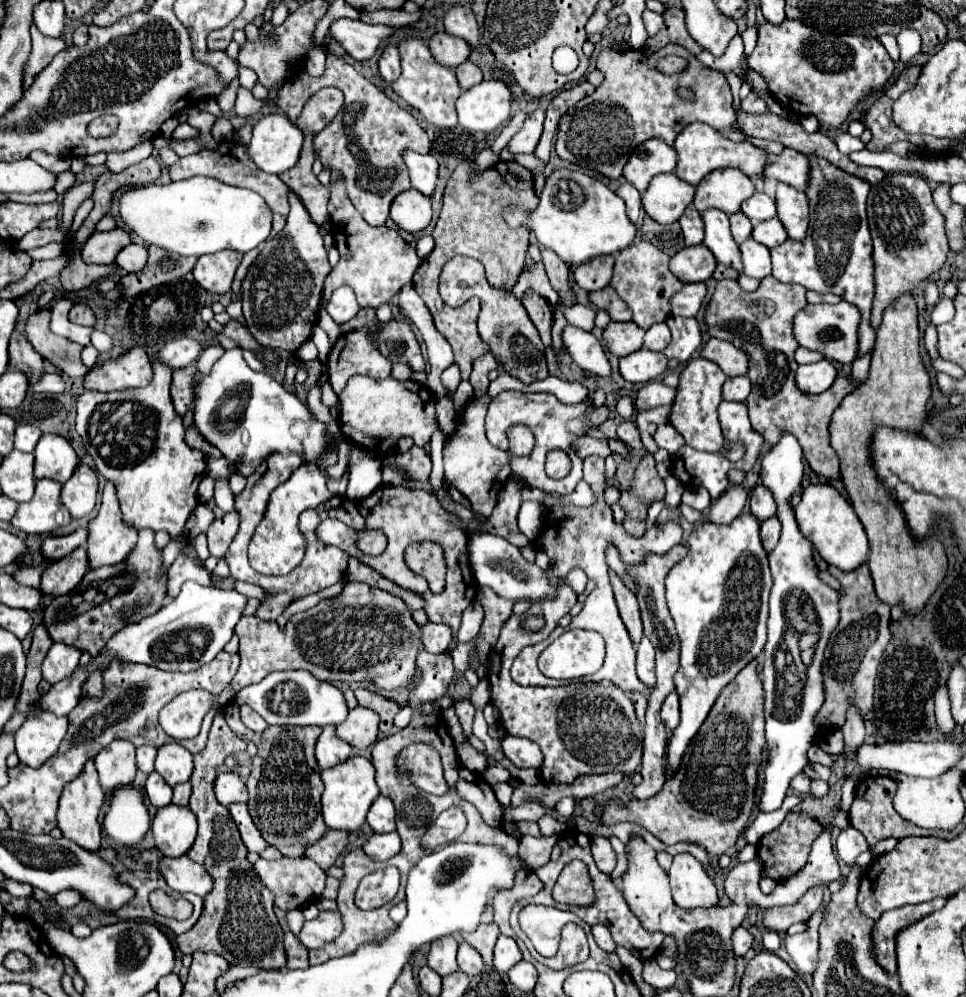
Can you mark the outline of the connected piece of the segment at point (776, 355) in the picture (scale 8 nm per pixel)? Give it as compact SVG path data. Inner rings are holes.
M768 275L762 279L760 287L754 293L746 293L740 289L738 281L724 279L716 285L706 311L706 323L712 337L730 341L732 345L744 349L750 357L748 377L752 379L752 393L750 399L746 399L746 405L752 427L762 433L771 445L776 444L782 433L788 431L798 439L804 451L804 459L814 473L828 479L838 479L838 455L830 447L828 425L834 409L848 393L856 389L856 385L850 381L850 377L840 375L832 387L820 395L806 395L798 391L794 381L794 351L798 349L798 341L792 333L792 319L804 307L806 289L802 285L786 285Z

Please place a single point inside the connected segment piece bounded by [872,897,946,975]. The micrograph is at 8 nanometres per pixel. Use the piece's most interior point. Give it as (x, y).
(886, 927)

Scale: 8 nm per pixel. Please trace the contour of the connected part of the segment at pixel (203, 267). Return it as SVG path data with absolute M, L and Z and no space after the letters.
M218 251L214 255L202 255L192 273L206 291L222 295L230 291L240 261L242 253L238 251Z

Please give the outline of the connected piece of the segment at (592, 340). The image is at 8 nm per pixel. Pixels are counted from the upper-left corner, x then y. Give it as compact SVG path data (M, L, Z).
M568 325L568 327L564 327L562 341L566 343L568 355L580 369L584 369L586 373L596 375L596 377L606 377L606 379L610 377L608 357L604 353L600 341L592 333L578 329L574 325Z

